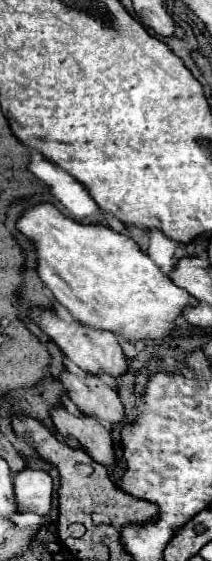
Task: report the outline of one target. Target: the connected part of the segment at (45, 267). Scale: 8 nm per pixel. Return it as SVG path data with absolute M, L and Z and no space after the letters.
M38 202L22 210L16 220L16 230L34 246L36 272L40 280L52 290L54 298L72 314L74 320L92 328L122 332L128 340L160 340L170 338L174 320L180 318L184 306L192 304L192 296L176 286L160 268L140 250L140 246L126 236L100 222L78 222L62 214L52 202Z

